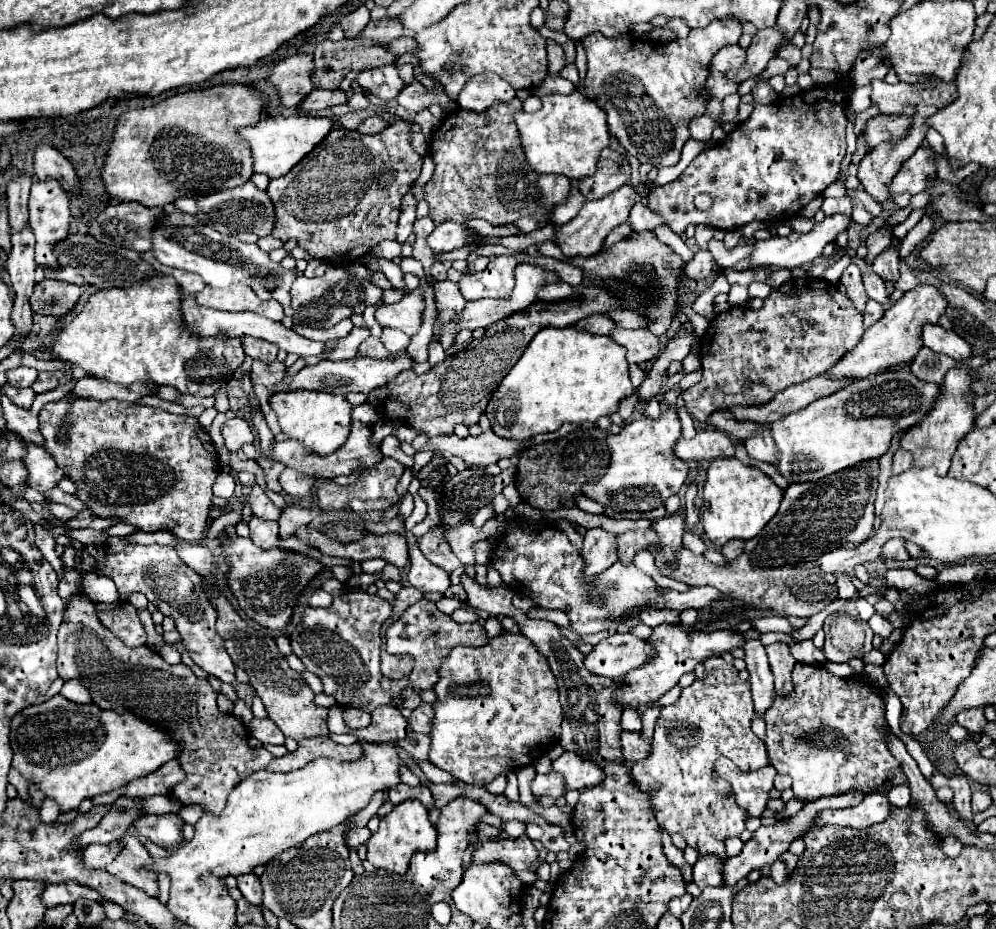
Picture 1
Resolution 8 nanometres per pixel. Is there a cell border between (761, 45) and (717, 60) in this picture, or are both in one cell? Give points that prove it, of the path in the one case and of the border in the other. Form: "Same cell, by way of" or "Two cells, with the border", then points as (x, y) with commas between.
Two cells, with the border (725, 74), (730, 69), (741, 68), (742, 65), (745, 65), (747, 59), (746, 50)

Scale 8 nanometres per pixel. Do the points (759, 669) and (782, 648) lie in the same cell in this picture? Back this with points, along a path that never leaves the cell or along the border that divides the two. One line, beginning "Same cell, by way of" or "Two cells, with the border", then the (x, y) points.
Two cells, with the border (765, 647), (769, 659), (770, 669), (773, 673), (775, 696)

